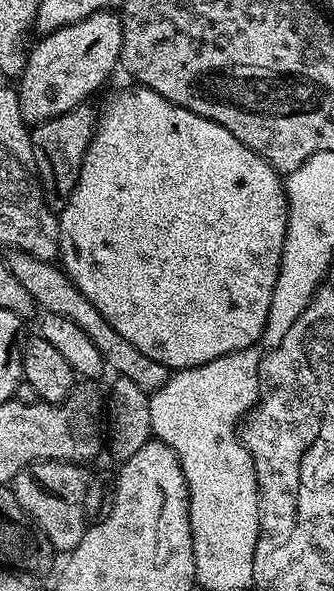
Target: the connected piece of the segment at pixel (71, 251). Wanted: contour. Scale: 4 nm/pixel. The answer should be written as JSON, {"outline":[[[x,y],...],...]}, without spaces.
{"outline":[[[134,87],[134,92],[125,92],[109,109],[106,110],[105,116],[100,117],[97,125],[97,131],[93,134],[93,139],[89,141],[87,146],[87,154],[83,158],[83,166],[79,170],[79,178],[75,182],[73,192],[69,195],[69,199],[64,201],[63,207],[59,212],[59,227],[61,230],[61,239],[59,241],[59,264],[64,273],[73,281],[75,287],[89,299],[90,305],[95,310],[101,312],[103,319],[110,324],[119,334],[123,336],[133,345],[135,350],[141,354],[145,354],[147,358],[161,363],[168,370],[180,370],[183,368],[194,368],[195,366],[203,366],[207,362],[211,362],[215,358],[223,358],[232,352],[238,352],[244,348],[254,347],[265,334],[267,326],[267,314],[271,310],[271,294],[275,294],[275,282],[279,278],[279,266],[283,258],[283,242],[287,234],[287,222],[289,221],[289,200],[285,196],[285,186],[282,177],[276,168],[271,167],[262,156],[255,154],[255,150],[251,150],[247,146],[243,146],[243,142],[239,142],[239,138],[235,138],[235,134],[231,134],[231,130],[227,130],[223,126],[219,126],[215,122],[211,122],[207,118],[203,118],[199,114],[195,114],[186,108],[180,108],[177,104],[165,100],[159,94],[155,94],[155,90],[150,88]]]}

